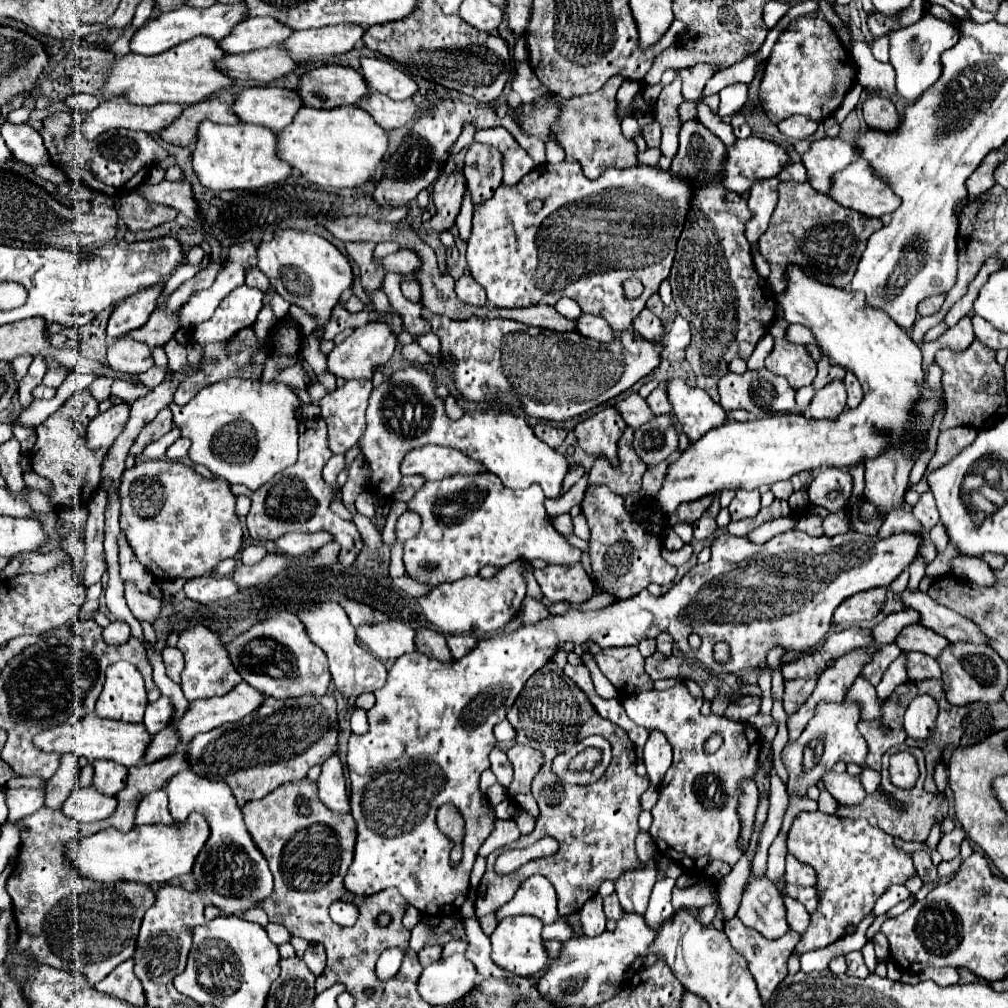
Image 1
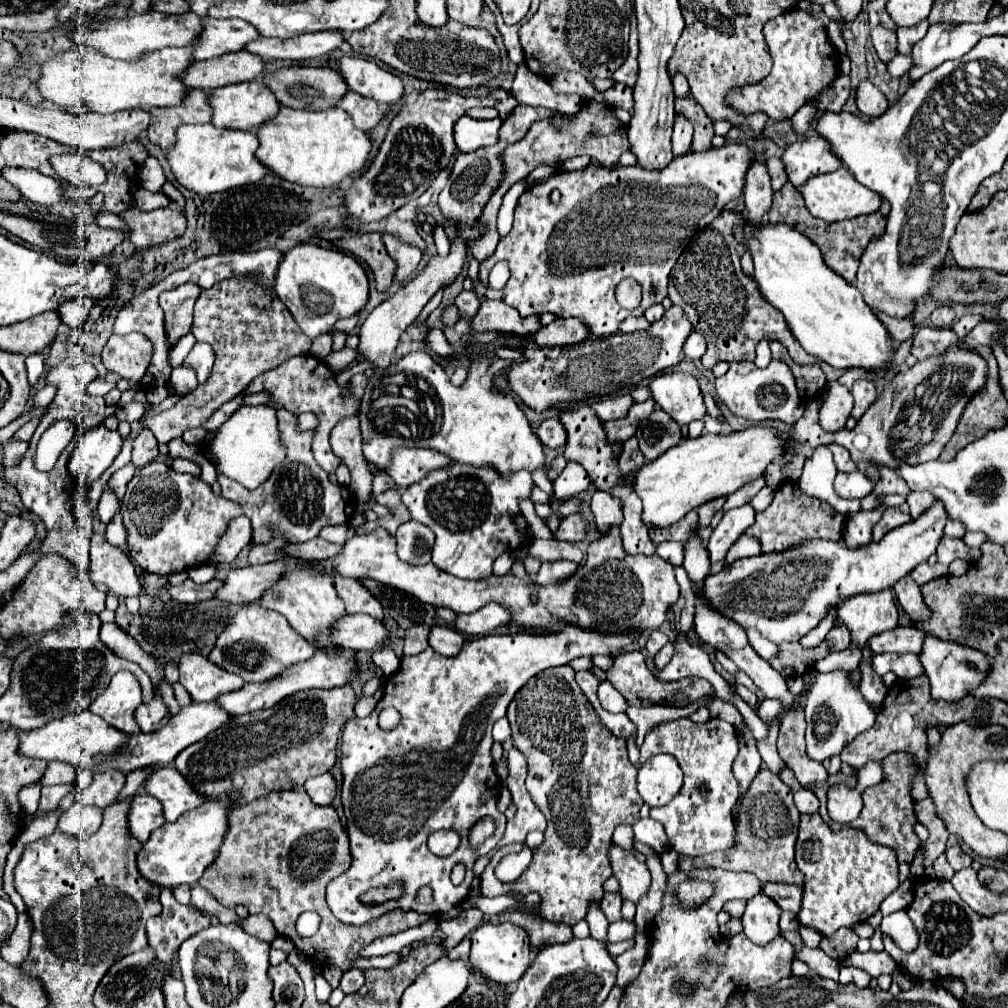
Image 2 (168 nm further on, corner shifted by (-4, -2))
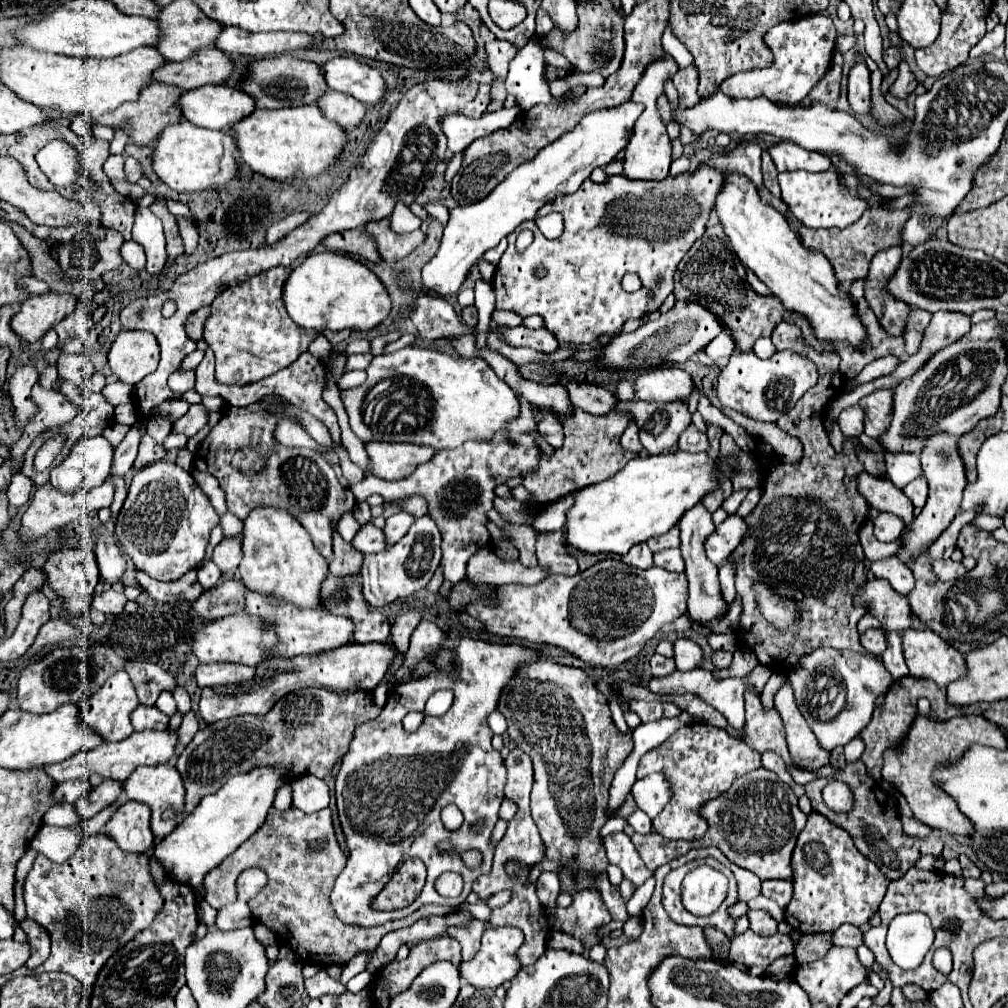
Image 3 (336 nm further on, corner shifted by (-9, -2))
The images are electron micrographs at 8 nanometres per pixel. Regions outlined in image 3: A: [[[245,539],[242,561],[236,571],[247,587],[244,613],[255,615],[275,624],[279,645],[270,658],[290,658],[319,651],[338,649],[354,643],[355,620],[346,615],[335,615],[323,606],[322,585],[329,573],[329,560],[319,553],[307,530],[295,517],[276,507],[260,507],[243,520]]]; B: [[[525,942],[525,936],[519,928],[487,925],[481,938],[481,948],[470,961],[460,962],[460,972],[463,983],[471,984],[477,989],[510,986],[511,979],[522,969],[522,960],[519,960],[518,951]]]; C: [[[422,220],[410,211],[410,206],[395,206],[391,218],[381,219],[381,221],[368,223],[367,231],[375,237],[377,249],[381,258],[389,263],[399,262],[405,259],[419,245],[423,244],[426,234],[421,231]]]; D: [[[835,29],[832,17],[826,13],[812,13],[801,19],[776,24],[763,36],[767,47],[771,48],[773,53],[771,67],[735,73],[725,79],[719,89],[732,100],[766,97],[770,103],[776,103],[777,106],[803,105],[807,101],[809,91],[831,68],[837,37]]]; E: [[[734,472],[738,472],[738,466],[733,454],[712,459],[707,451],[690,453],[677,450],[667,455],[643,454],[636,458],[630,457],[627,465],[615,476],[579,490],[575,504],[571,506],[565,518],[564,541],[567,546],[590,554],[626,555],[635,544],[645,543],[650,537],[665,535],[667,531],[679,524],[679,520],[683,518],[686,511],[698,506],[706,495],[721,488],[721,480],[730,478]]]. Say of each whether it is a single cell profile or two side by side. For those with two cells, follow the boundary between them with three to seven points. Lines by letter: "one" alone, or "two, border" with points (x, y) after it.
A: two, border (248, 590), (294, 605), (299, 609), (323, 608)
B: one
C: two, border (390, 218), (390, 226), (397, 232), (406, 232), (419, 228)
D: one
E: one

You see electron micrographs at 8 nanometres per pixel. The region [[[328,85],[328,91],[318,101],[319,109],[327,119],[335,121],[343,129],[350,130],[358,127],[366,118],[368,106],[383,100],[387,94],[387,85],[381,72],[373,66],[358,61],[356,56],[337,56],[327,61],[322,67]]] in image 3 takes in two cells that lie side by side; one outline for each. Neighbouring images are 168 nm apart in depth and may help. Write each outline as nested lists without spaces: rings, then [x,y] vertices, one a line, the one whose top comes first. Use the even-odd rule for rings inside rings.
[[[337,56],[322,67],[328,89],[348,93],[367,106],[375,105],[387,94],[381,72],[358,61],[356,56]]]
[[[331,89],[318,101],[318,107],[323,110],[327,119],[335,121],[346,130],[358,127],[368,111],[368,106],[352,95]]]

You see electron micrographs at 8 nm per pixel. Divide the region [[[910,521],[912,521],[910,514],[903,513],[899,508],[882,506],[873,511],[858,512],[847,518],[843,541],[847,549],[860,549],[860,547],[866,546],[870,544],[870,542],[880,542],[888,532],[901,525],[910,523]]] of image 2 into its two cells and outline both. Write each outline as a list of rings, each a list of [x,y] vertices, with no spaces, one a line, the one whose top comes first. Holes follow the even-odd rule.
[[[882,506],[873,511],[855,513],[847,518],[843,535],[847,549],[860,549],[872,542],[872,528],[886,509],[886,506]]]
[[[887,507],[882,517],[872,528],[872,542],[880,542],[888,532],[910,523],[910,521],[912,521],[910,514],[903,513],[899,508]]]

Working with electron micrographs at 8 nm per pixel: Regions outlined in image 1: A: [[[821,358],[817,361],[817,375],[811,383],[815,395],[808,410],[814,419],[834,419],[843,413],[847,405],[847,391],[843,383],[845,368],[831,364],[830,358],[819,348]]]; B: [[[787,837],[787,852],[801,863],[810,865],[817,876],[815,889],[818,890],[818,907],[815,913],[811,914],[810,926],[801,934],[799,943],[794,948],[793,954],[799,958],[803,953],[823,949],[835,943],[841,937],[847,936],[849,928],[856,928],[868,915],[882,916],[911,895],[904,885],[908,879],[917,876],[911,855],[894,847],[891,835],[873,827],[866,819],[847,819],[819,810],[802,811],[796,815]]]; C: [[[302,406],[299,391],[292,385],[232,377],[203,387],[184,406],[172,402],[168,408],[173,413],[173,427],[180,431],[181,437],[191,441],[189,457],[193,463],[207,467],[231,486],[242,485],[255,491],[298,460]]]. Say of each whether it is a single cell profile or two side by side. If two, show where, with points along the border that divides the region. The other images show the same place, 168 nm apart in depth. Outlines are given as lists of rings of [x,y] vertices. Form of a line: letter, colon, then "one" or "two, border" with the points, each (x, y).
A: two, border (842, 379), (834, 377), (815, 391)
B: two, border (903, 884), (892, 884), (875, 901), (872, 907), (873, 913)
C: one

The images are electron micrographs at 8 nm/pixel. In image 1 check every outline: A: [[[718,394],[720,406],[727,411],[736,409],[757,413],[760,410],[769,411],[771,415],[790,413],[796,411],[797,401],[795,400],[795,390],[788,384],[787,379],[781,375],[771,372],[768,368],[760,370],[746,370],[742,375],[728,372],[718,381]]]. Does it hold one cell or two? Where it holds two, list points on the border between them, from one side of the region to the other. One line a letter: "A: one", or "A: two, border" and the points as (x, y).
A: one

